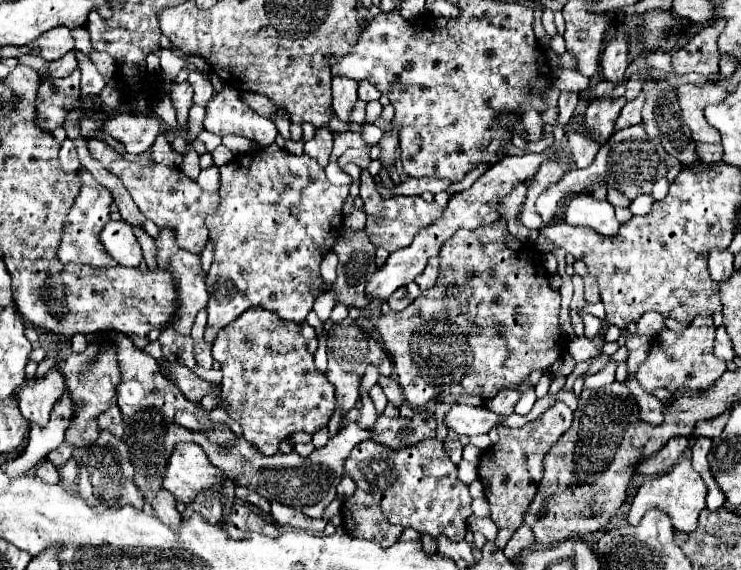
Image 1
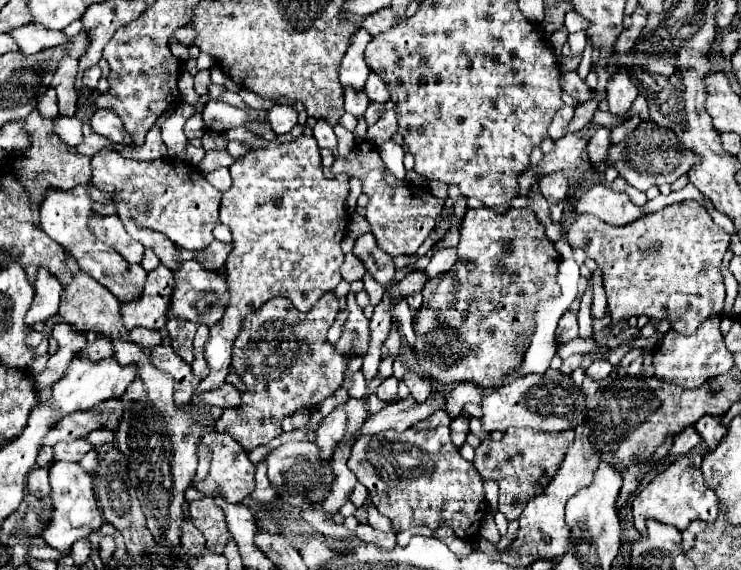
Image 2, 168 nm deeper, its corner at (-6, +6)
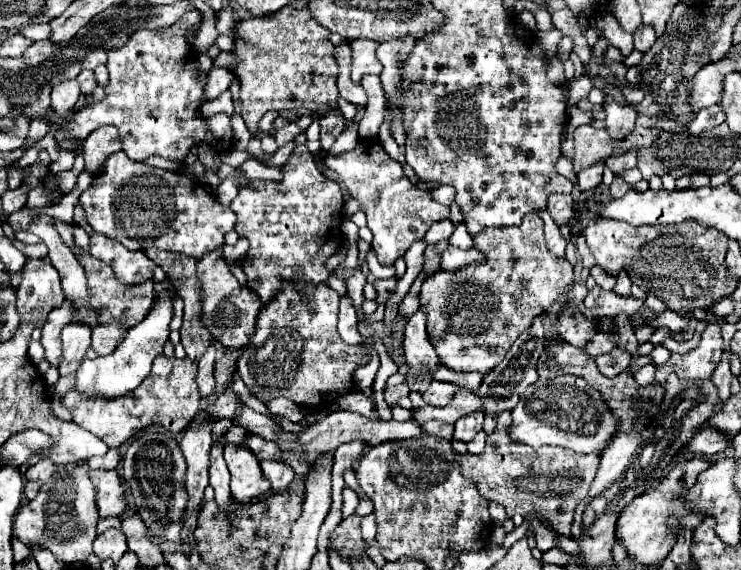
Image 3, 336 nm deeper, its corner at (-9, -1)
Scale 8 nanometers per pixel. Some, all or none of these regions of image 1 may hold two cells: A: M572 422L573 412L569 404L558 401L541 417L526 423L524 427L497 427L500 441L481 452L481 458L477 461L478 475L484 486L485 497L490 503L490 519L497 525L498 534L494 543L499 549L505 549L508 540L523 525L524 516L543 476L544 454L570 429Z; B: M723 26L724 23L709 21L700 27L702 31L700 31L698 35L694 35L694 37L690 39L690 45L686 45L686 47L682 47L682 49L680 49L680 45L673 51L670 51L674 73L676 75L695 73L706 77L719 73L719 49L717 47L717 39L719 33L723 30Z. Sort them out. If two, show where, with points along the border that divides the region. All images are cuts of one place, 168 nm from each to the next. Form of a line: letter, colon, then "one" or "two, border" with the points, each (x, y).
A: one
B: one

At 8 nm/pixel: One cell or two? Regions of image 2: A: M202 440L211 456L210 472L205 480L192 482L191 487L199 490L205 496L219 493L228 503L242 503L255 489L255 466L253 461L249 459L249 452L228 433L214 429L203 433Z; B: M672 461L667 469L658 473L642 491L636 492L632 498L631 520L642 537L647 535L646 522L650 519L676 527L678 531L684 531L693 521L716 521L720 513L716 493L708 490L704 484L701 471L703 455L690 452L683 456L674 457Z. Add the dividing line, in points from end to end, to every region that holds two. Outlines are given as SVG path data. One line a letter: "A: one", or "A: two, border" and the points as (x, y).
A: one
B: one

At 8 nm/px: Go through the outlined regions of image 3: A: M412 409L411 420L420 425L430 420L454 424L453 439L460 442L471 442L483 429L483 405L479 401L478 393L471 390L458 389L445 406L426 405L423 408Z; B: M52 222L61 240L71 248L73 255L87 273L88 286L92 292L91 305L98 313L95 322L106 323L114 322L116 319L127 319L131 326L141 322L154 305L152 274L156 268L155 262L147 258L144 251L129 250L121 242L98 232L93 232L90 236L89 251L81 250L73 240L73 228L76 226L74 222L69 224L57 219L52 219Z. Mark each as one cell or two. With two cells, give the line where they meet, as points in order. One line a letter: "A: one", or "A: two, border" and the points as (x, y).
A: two, border (481, 411), (466, 413), (453, 423)
B: two, border (87, 251), (104, 261), (125, 284), (134, 284), (149, 278), (151, 279)

